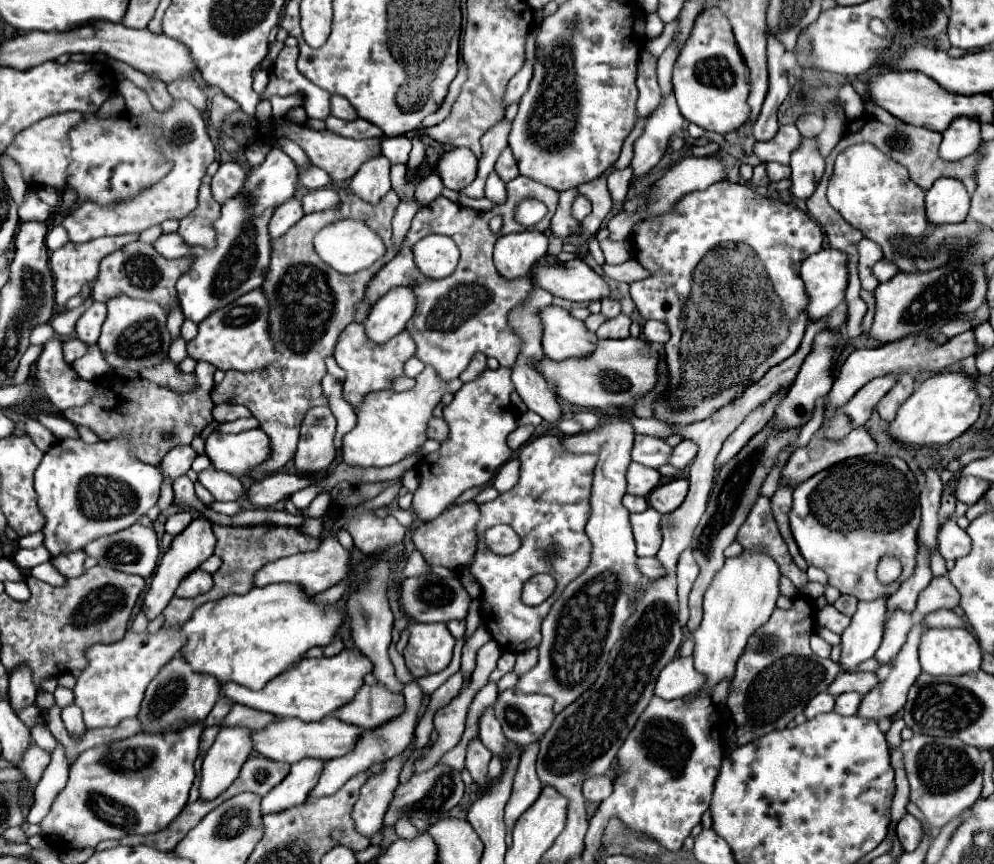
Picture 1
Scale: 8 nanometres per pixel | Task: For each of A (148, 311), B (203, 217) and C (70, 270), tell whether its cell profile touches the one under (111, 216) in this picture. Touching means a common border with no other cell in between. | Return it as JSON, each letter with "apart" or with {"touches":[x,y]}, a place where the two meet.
{"A":"apart","B":{"touches":[196,203]},"C":{"touches":[103,236]}}

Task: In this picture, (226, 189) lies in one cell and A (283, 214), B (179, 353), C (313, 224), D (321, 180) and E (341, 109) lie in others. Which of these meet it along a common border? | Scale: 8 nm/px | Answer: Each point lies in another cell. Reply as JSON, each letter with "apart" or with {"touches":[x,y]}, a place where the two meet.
{"A":"apart","B":"apart","C":"apart","D":"apart","E":"apart"}

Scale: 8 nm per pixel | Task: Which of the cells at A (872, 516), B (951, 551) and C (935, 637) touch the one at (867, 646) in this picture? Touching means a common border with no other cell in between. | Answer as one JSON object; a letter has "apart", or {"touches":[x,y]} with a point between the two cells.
{"A":{"touches":[873,599]},"B":"apart","C":"apart"}

